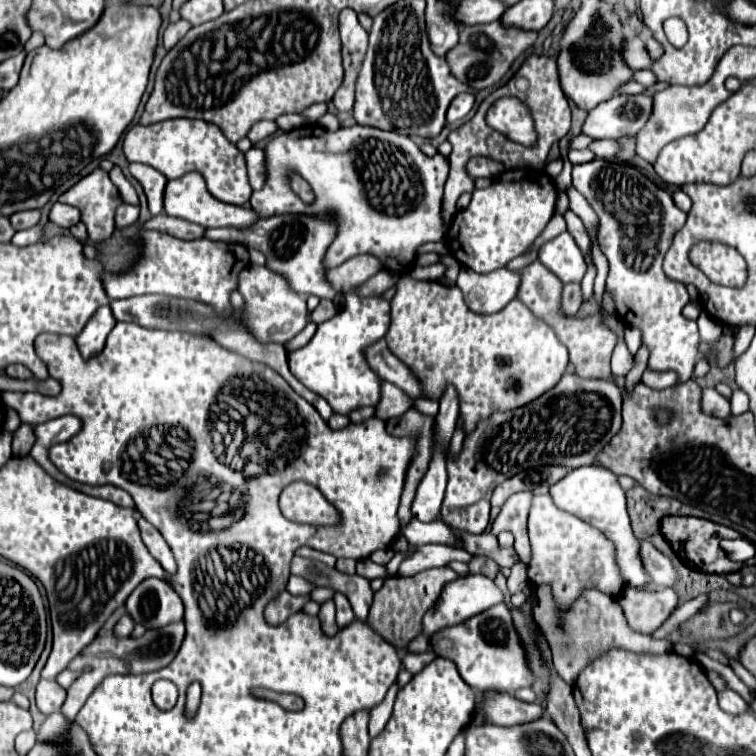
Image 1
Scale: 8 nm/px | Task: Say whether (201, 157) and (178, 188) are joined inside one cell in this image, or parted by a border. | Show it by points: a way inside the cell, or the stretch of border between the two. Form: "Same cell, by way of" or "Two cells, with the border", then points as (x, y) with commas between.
Two cells, with the border (168, 180), (178, 179), (190, 172), (198, 172), (198, 174), (205, 178), (207, 189), (215, 199), (223, 203), (230, 203), (231, 205), (247, 206)

